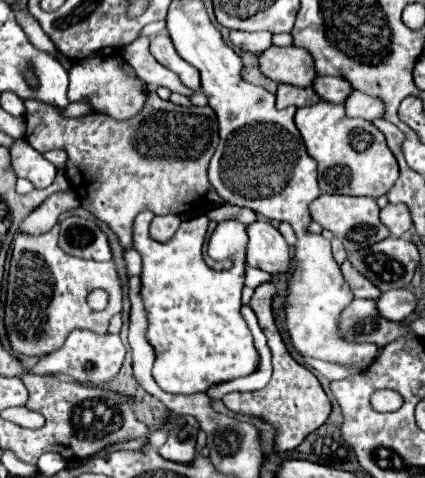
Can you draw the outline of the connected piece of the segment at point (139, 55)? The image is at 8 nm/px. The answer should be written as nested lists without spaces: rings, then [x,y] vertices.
[[[137,38],[133,40],[125,50],[123,56],[129,60],[129,64],[133,66],[133,70],[137,72],[137,76],[151,88],[155,86],[165,86],[171,92],[179,92],[185,96],[193,96],[195,90],[187,88],[169,68],[163,68],[163,64],[159,64],[151,54],[149,54],[149,38]]]

